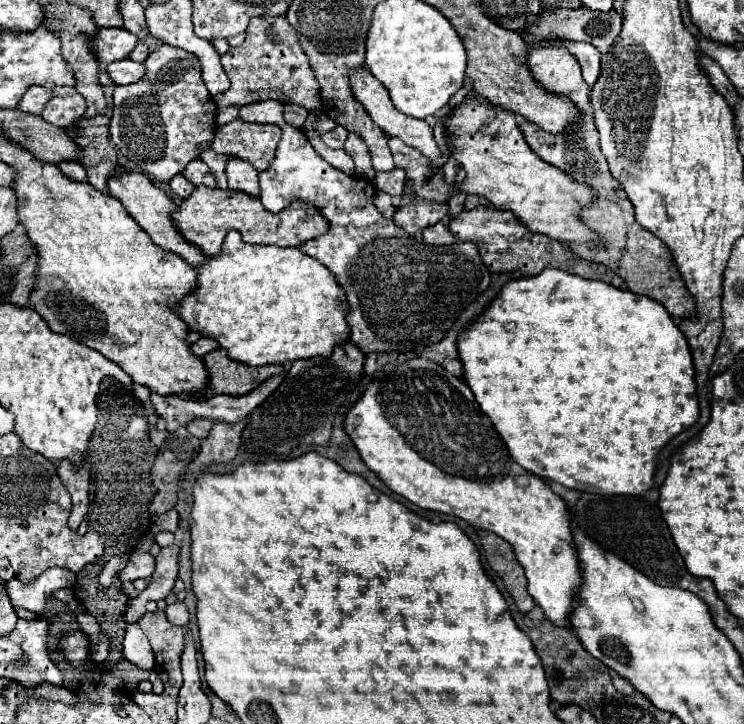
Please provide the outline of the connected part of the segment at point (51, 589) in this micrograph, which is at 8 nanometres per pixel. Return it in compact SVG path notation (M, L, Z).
M50 568L30 584L22 584L18 578L12 578L6 584L6 590L14 608L28 608L34 614L40 614L56 590L73 587L75 583L74 572L64 568Z

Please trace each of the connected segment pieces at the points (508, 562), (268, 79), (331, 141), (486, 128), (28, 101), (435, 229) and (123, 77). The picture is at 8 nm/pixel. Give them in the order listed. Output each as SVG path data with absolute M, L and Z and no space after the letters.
M480 530L480 542L484 546L486 552L486 560L492 566L492 570L504 580L506 590L512 594L516 606L520 612L530 612L534 608L534 600L526 590L526 574L524 568L520 566L520 562L514 558L514 550L512 546L486 530Z
M284 16L252 18L246 28L246 40L222 56L222 66L232 86L226 94L214 98L218 106L244 106L250 102L278 100L282 104L298 104L306 110L322 108L320 84L308 64L308 56L300 50L296 32L288 26Z
M336 126L332 132L324 134L324 136L322 136L322 140L324 140L324 144L326 144L326 146L330 146L330 148L338 150L338 148L342 148L342 146L344 146L346 136L348 136L348 130L346 130L344 126Z
M480 98L464 100L446 120L446 132L454 136L454 158L466 170L466 180L458 186L460 192L484 196L494 208L514 212L532 232L546 234L560 244L602 244L600 234L580 220L582 208L596 202L592 186L584 186L530 150L512 112L490 108Z
M38 85L31 86L24 96L20 98L18 108L26 110L26 112L40 114L42 108L44 108L44 104L50 100L50 96L52 96L52 92L50 92L49 88Z
M438 222L436 226L430 226L428 230L424 230L424 242L432 246L450 246L456 242L456 238L452 236L452 232L444 222Z
M120 60L108 66L108 74L116 84L132 84L144 78L144 64L134 62L134 60Z

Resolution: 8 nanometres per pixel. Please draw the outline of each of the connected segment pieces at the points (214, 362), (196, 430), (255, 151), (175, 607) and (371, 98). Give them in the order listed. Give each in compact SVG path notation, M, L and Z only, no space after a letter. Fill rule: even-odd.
M224 348L208 352L204 356L204 364L208 366L210 382L208 388L192 394L192 398L196 400L210 398L210 394L242 396L285 370L282 365L264 365L256 368L242 362L234 362L228 358L228 352L224 352Z
M196 420L196 422L190 422L190 424L188 424L188 430L190 430L194 436L198 436L198 438L204 440L204 438L210 434L212 426L214 426L214 422L210 422L210 420Z
M236 118L224 126L218 126L212 140L212 150L216 152L218 148L220 154L234 154L250 162L258 172L264 172L274 162L280 136L282 130L276 124L252 124Z
M174 602L174 604L166 606L166 616L176 626L186 626L188 624L188 608L186 608L184 602Z
M362 70L362 72L352 72L350 76L350 86L352 86L352 92L356 94L356 100L360 104L364 104L366 112L372 116L372 120L388 134L388 136L396 136L400 138L404 144L416 148L418 152L422 152L426 158L430 160L438 160L442 158L442 152L434 140L434 134L432 134L432 128L428 122L424 120L414 120L414 118L408 118L406 114L400 114L400 110L396 110L392 106L392 100L390 100L390 94L384 86L380 86L380 82L376 82L376 78L372 78L372 74L368 70Z

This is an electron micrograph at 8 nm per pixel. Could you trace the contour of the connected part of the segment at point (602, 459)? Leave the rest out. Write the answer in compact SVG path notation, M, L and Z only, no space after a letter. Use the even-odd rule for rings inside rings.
M544 268L538 276L520 278L504 284L500 296L474 320L474 324L468 330L460 334L458 350L460 360L464 364L464 380L472 388L480 408L488 414L494 428L504 438L514 462L518 462L524 470L540 478L548 478L552 482L558 482L566 488L574 488L580 492L592 492L602 496L640 496L648 492L654 486L656 464L662 448L674 436L694 426L700 418L690 346L686 342L686 336L674 324L668 310L660 302L654 302L644 294L634 294L630 290L620 290L598 280L572 276L556 268Z

